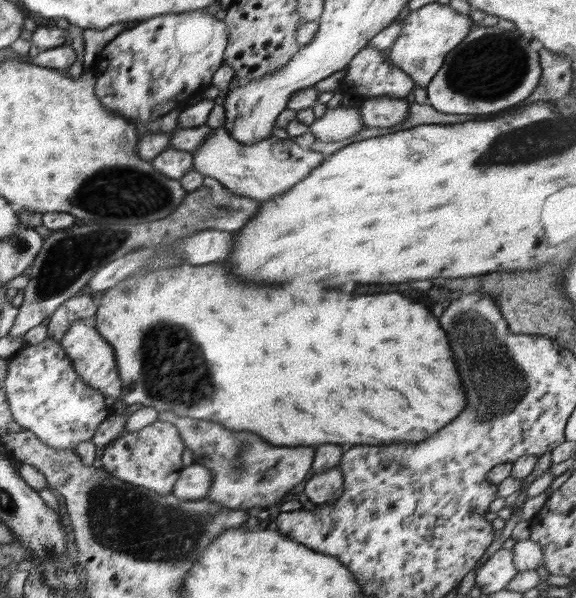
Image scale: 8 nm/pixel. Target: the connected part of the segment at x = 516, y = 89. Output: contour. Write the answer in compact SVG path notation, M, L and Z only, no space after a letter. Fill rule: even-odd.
M478 26L471 30L458 46L455 46L442 63L442 68L432 77L426 88L430 106L446 114L501 114L522 106L522 102L539 86L542 67L539 54L530 48L530 40L518 31L501 31L497 26Z

